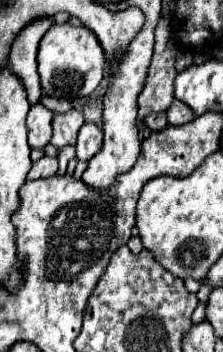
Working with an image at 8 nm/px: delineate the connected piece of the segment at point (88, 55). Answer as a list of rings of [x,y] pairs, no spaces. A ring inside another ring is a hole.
[[[54,24],[44,38],[40,40],[38,48],[38,74],[42,92],[54,98],[76,100],[82,96],[90,96],[104,76],[106,60],[104,50],[96,38],[96,34],[84,26],[70,26],[70,24]]]

